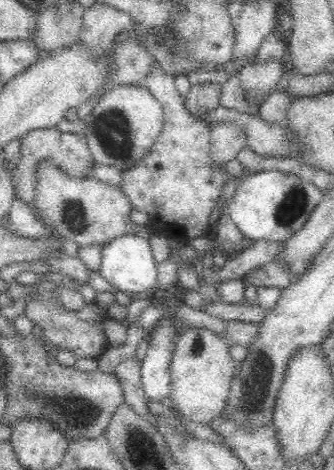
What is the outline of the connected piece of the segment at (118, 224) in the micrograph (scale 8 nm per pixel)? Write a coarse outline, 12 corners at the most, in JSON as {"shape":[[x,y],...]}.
{"shape":[[37,171],[34,210],[81,247],[131,234],[121,187]]}

